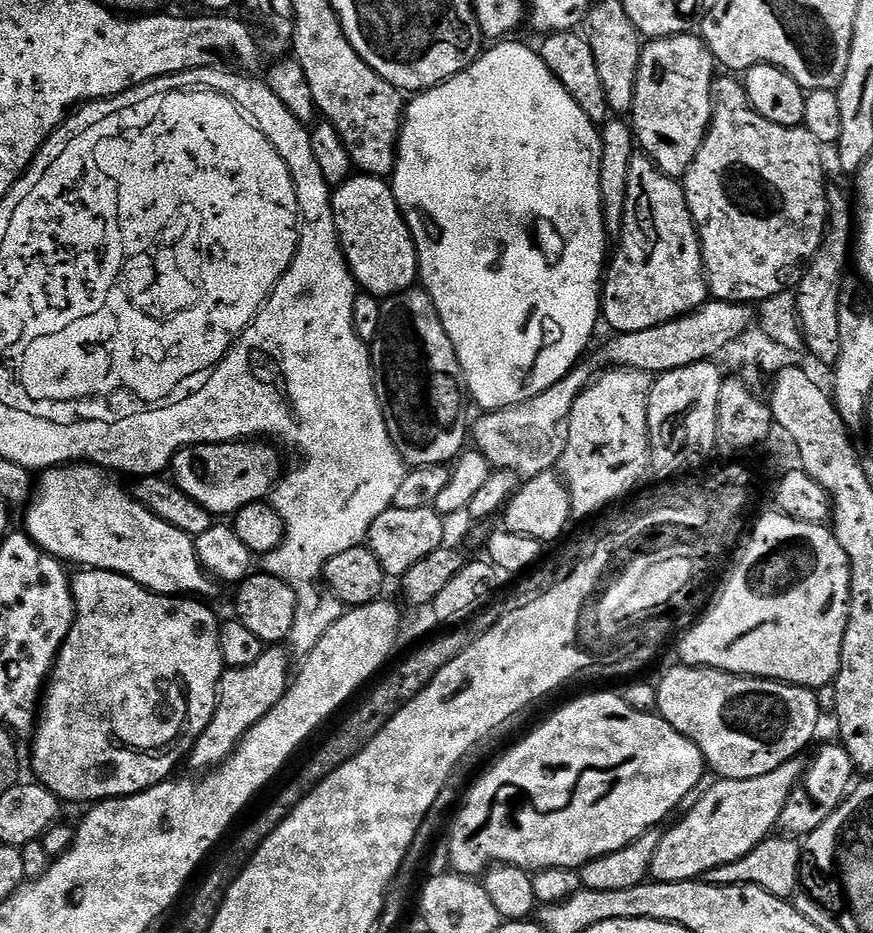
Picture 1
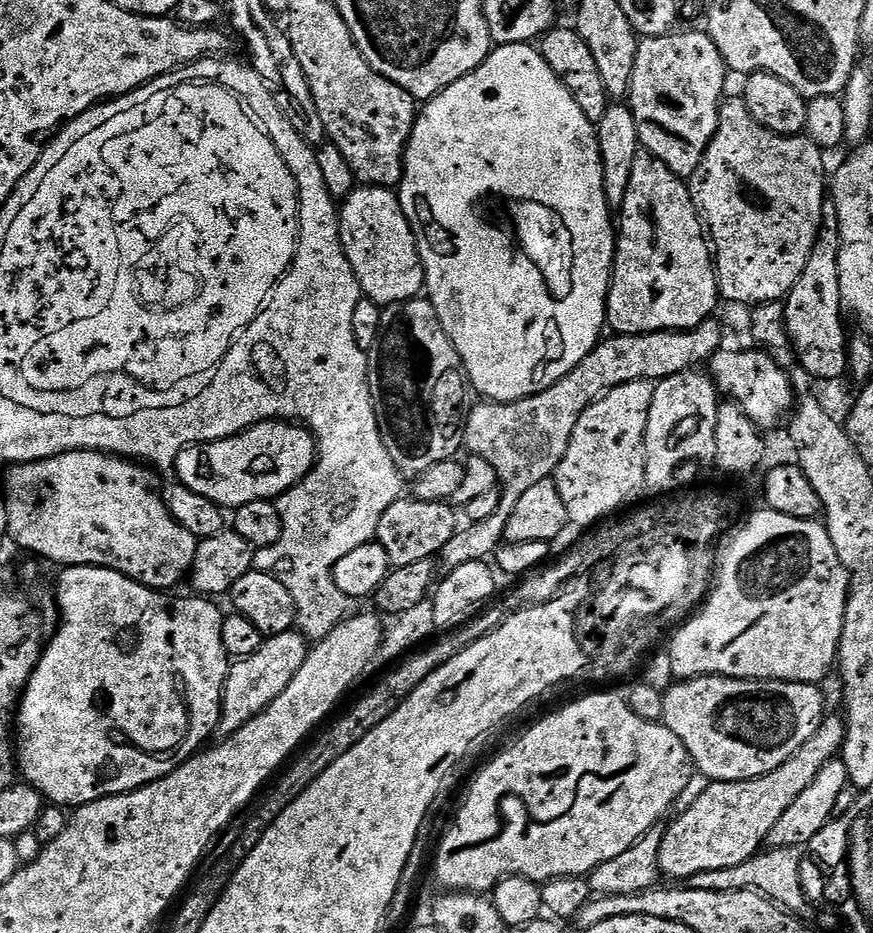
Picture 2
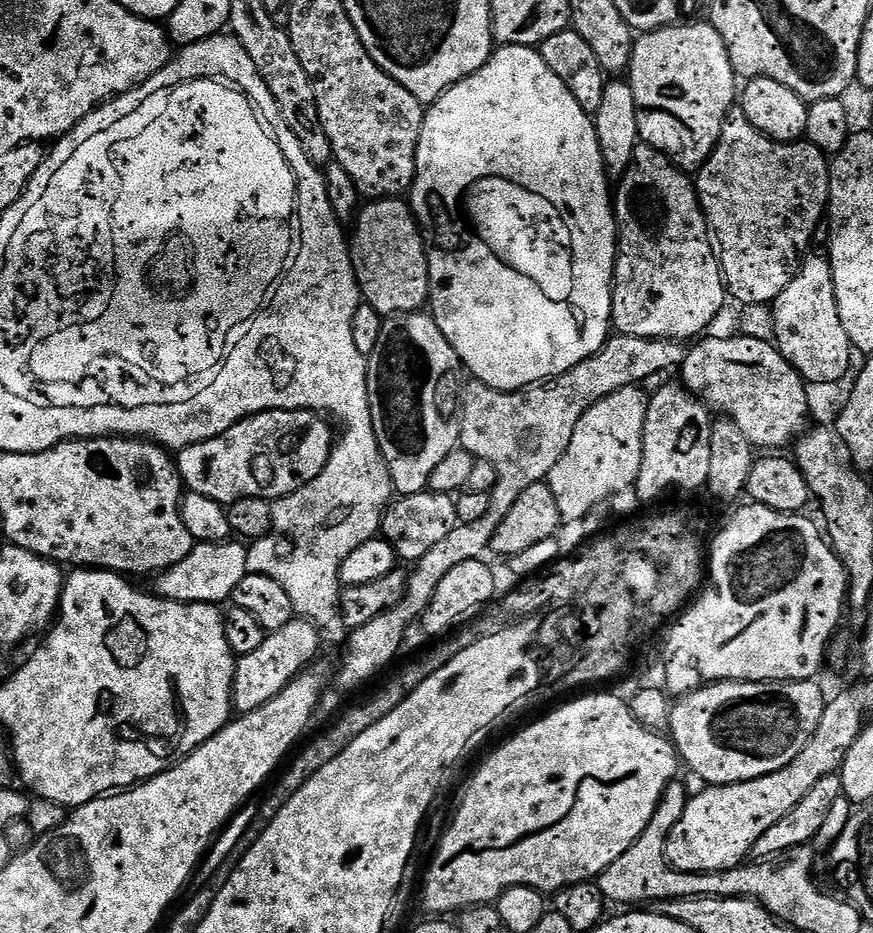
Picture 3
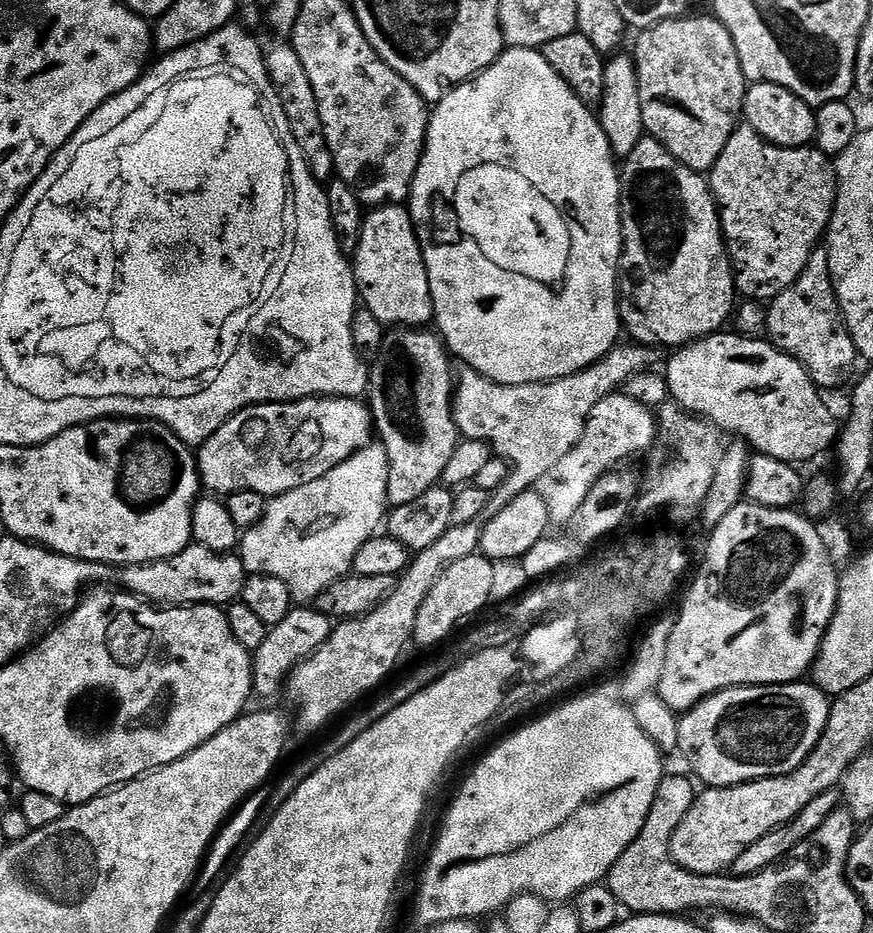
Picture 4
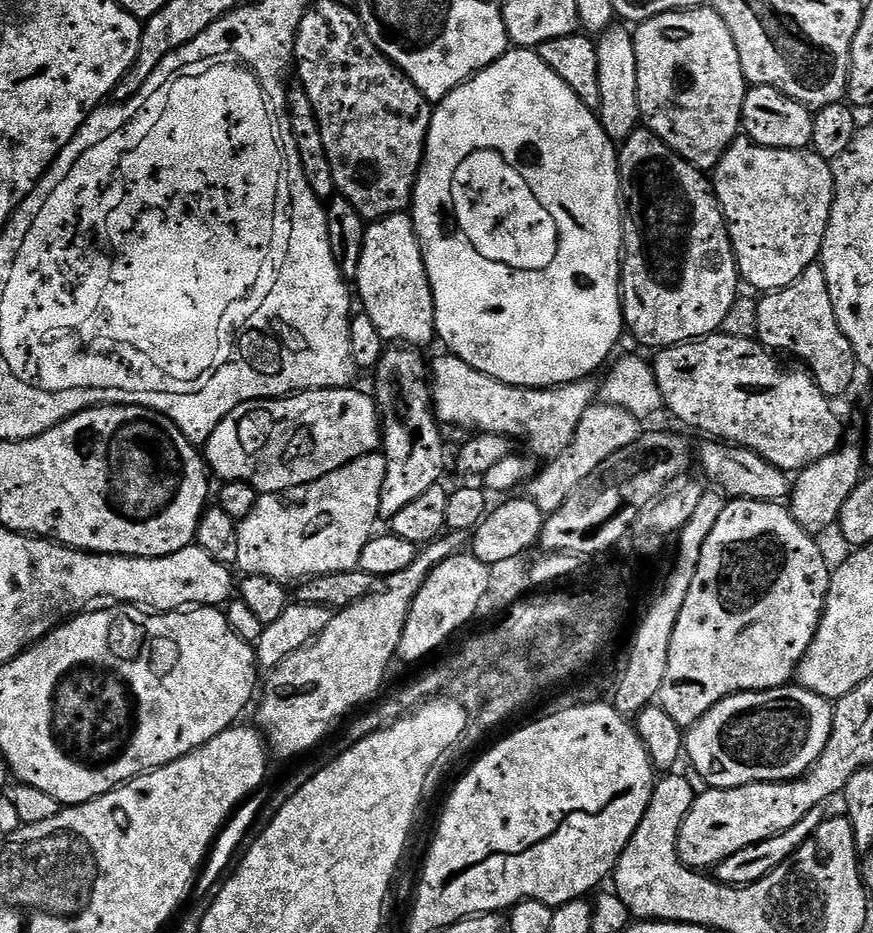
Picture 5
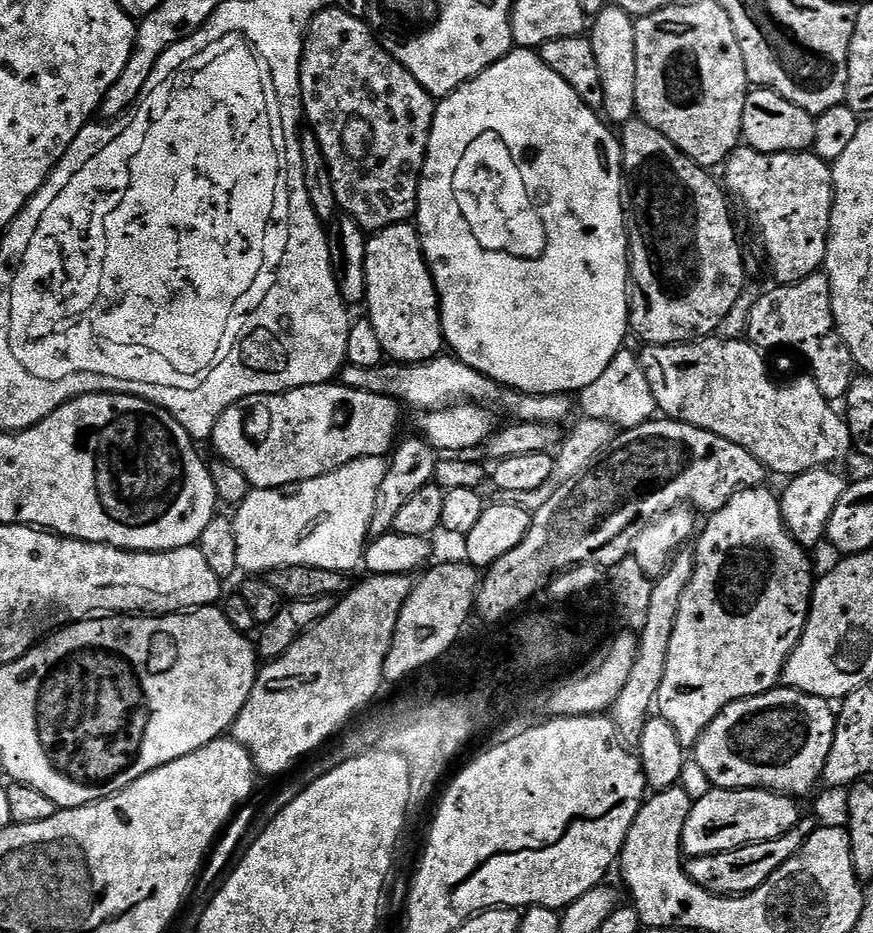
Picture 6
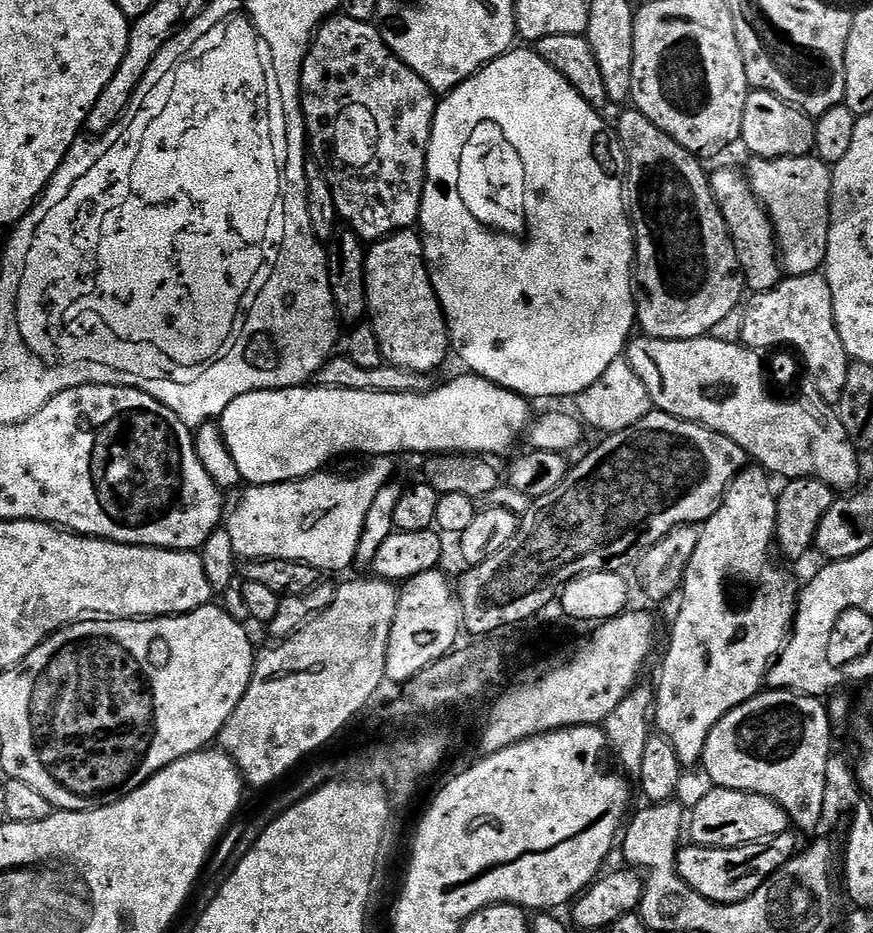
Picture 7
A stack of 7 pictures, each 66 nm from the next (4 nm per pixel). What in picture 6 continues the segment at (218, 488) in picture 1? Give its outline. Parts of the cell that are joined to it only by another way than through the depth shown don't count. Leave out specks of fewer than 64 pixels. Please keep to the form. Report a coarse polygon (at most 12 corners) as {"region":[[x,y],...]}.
{"region":[[339,382],[217,415],[215,455],[290,488],[397,443],[401,405]]}

